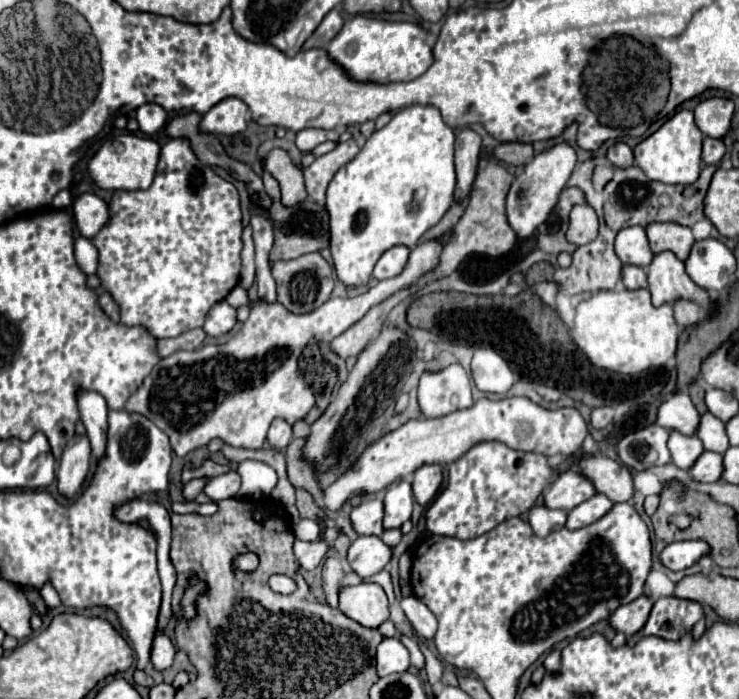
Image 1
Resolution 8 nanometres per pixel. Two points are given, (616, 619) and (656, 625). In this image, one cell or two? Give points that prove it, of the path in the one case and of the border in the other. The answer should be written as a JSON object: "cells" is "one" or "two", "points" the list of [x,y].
{"cells":"two","points":[[629,638],[632,637],[632,635],[635,635],[636,633],[642,631],[642,629],[646,626],[652,607],[655,603]]}

